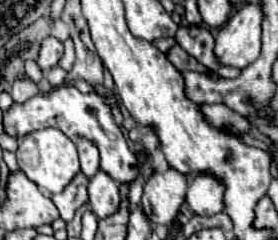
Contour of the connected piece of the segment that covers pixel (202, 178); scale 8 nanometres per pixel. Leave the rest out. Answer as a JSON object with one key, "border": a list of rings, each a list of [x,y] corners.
{"border":[[[197,174],[187,190],[187,204],[199,216],[215,216],[223,212],[223,184],[209,176]]]}

